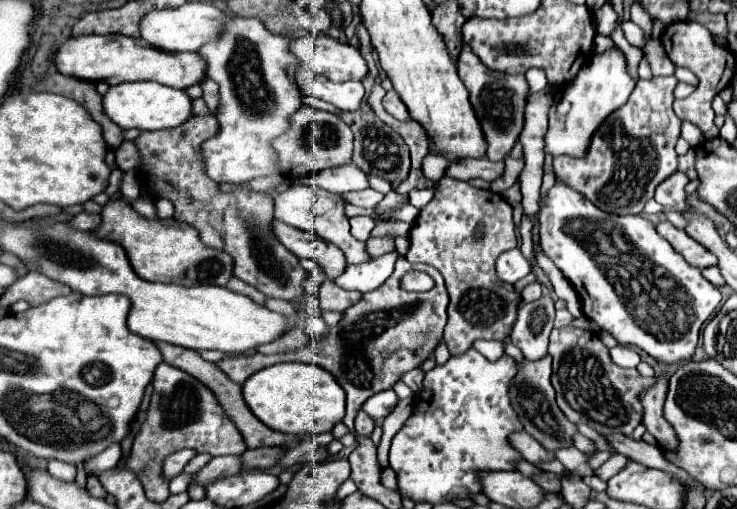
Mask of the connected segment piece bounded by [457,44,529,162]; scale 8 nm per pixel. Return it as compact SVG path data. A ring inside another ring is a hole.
M463 44L457 60L459 78L463 80L465 88L471 94L471 104L475 108L475 114L483 126L483 134L487 136L487 158L497 162L505 160L505 156L515 146L521 130L523 130L523 108L527 102L527 82L523 74L503 74L489 70L471 50L469 44Z

